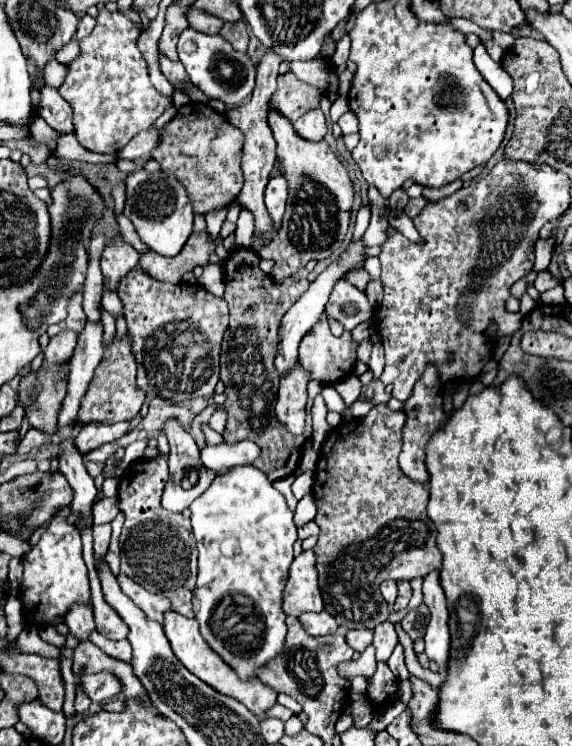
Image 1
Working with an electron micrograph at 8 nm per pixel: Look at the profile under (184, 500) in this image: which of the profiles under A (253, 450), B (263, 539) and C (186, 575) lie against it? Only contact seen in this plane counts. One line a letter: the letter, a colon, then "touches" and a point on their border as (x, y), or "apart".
A: touches (204, 466)
B: touches (204, 492)
C: touches (164, 488)

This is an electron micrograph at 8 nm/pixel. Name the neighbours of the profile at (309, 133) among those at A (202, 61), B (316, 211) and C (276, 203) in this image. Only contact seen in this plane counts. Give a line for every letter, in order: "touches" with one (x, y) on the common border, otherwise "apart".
A: apart
B: touches (302, 136)
C: apart

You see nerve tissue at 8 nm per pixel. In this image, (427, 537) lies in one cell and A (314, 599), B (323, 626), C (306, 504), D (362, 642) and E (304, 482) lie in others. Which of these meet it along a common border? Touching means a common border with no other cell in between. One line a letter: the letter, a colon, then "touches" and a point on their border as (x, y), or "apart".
A: touches (318, 580)
B: touches (333, 618)
C: touches (314, 505)
D: touches (359, 628)
E: touches (314, 481)

